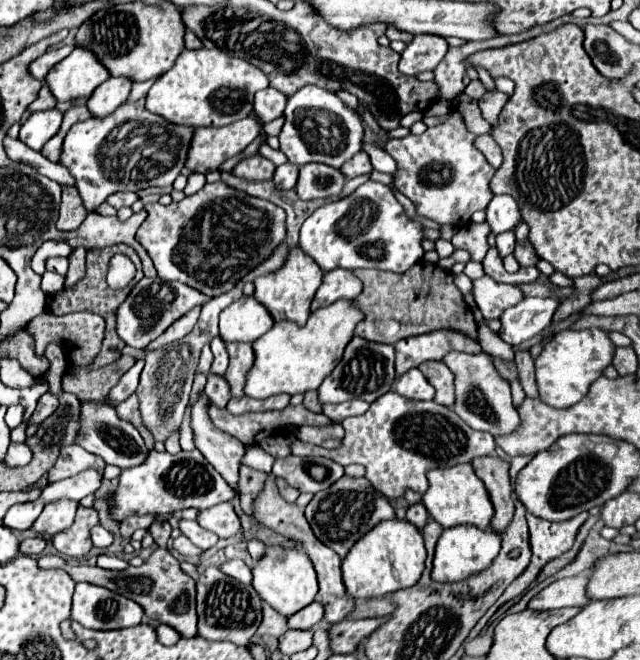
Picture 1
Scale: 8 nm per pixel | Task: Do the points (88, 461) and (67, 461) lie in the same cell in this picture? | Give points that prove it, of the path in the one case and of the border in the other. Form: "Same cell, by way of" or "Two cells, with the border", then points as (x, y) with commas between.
Same cell, by way of (69, 464)

